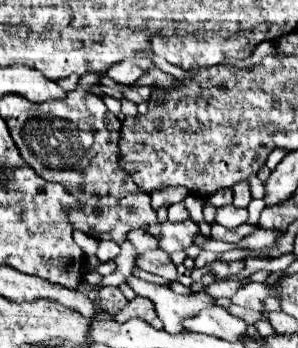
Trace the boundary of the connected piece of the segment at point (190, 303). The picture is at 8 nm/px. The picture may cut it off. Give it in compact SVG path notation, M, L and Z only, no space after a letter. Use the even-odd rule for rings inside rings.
M129 276L125 284L129 284L135 294L149 298L153 302L155 312L167 332L185 332L181 328L181 320L199 314L203 308L213 306L213 298L205 292L193 292L189 296L181 296L175 294L171 288L151 284L135 276Z

